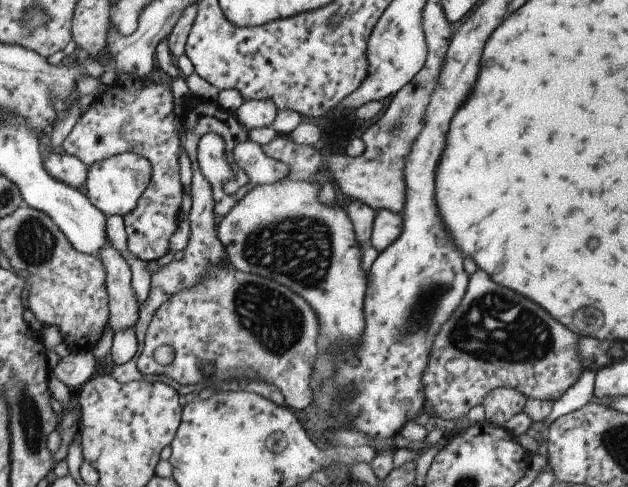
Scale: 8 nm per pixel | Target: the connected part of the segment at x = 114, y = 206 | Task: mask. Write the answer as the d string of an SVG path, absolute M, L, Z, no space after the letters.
M122 153L91 164L84 190L102 212L126 216L136 208L145 191L150 189L152 175L153 166L147 157L141 157L136 153Z

